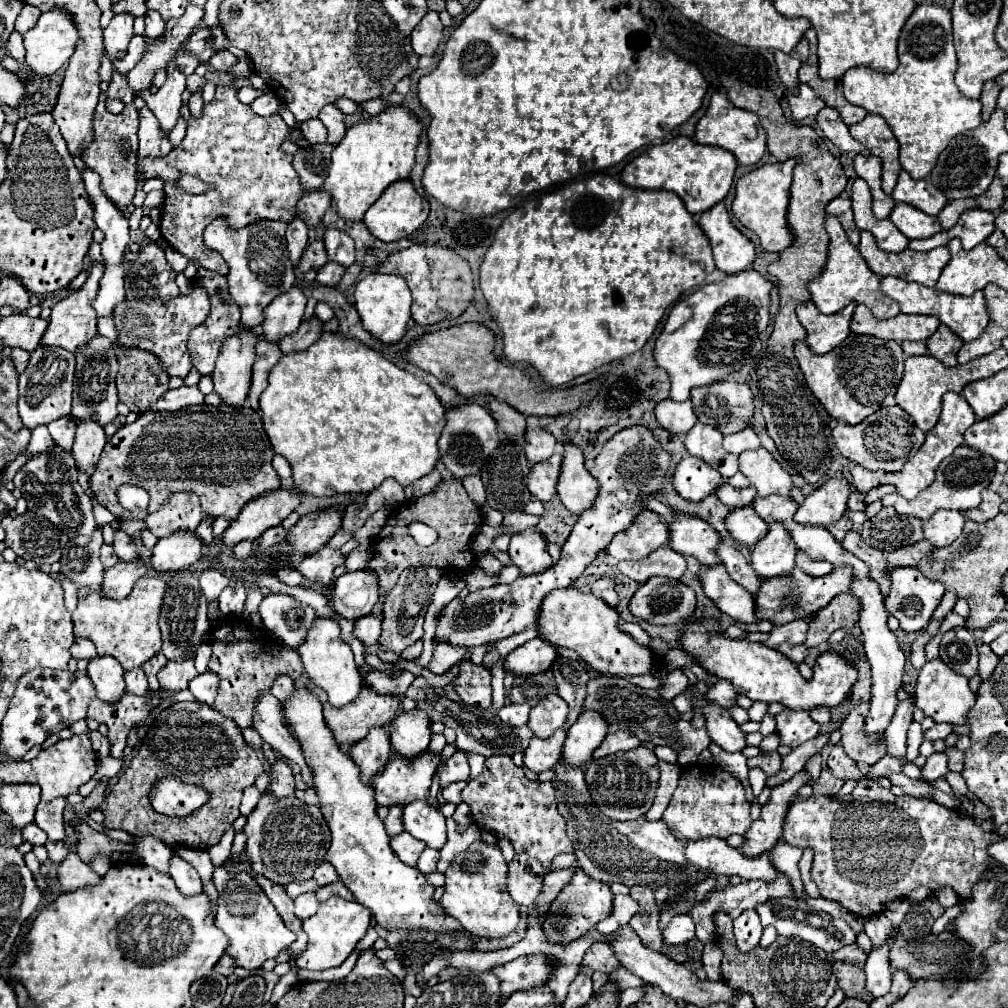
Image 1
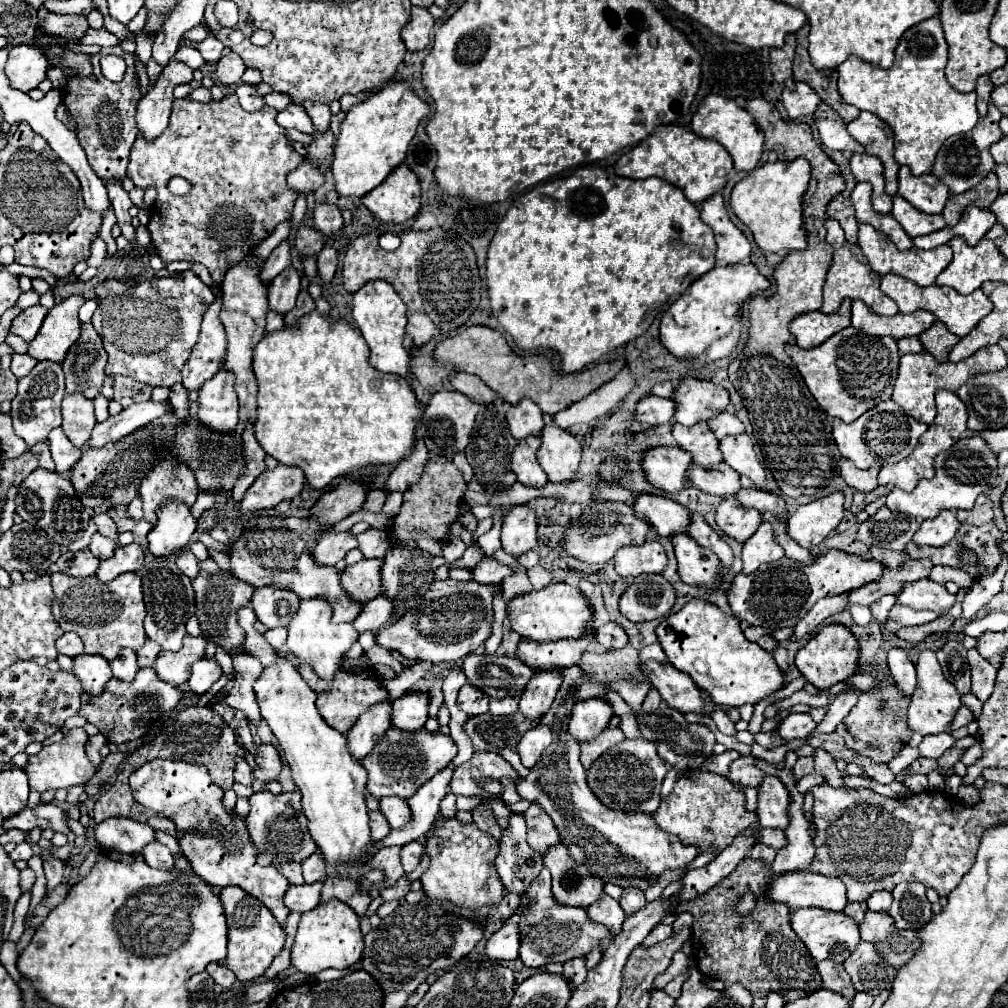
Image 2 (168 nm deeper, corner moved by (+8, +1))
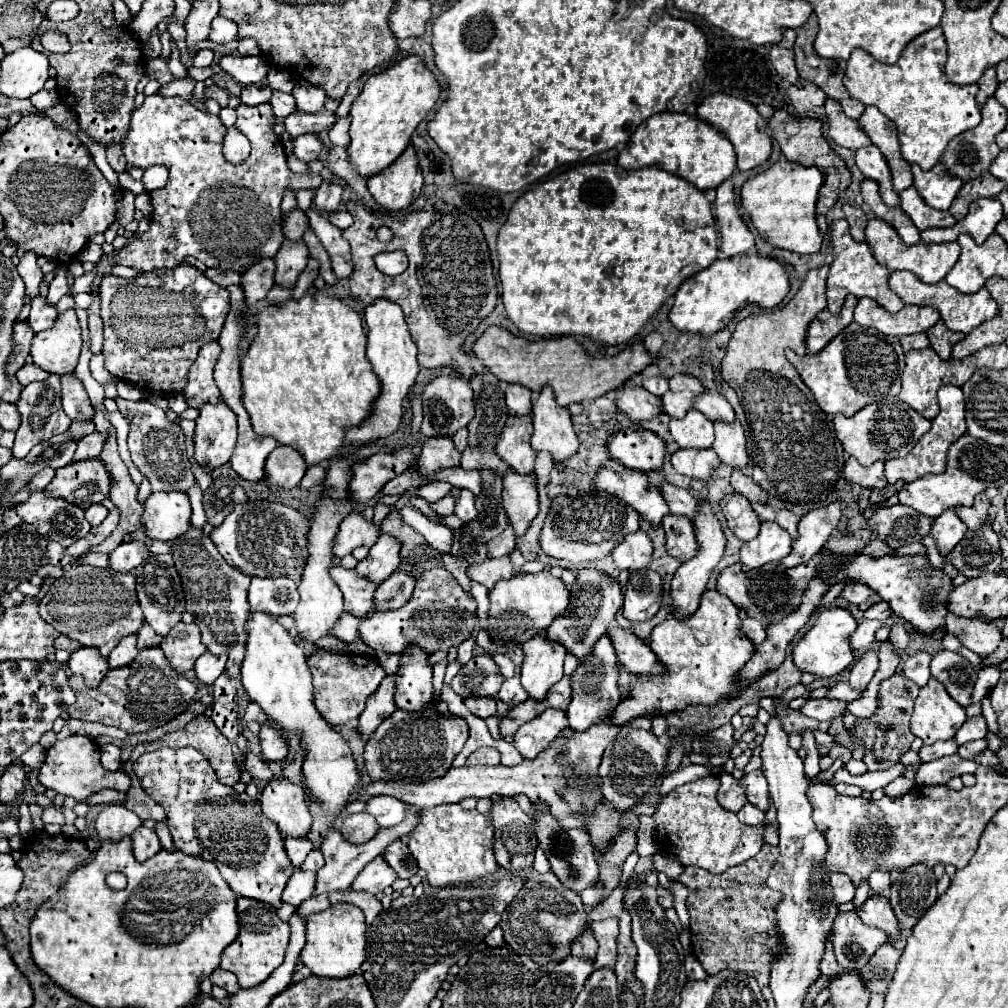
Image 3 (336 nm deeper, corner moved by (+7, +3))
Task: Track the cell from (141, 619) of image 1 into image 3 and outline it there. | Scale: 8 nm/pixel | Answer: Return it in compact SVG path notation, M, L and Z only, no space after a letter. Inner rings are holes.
M89 564L67 568L61 578L53 580L45 598L39 602L39 616L59 634L77 640L81 646L97 648L103 656L109 656L121 638L135 634L143 626L143 614L135 594L135 576L131 572L113 572L111 568L93 568Z

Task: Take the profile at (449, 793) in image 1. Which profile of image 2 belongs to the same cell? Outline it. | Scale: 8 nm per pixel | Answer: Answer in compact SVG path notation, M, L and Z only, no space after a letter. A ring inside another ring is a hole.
M450 792L440 802L440 814L446 818L442 828L434 828L434 834L426 840L426 852L430 854L430 866L422 874L420 882L430 900L448 900L460 908L480 910L484 906L494 906L504 900L504 886L494 866L498 854L498 842L486 832L460 824L454 818L456 796Z

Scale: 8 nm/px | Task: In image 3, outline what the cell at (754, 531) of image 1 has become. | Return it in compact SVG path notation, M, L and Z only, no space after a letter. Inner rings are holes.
M729 494L721 500L721 510L725 514L727 526L733 530L733 534L741 540L751 540L757 536L761 520L757 520L757 514L753 512L749 500L741 494Z

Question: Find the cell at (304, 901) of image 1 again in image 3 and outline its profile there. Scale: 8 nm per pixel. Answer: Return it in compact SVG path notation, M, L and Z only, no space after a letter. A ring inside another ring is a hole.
M295 870L293 876L289 878L285 892L283 892L283 902L289 902L293 906L299 906L305 902L315 890L315 874L313 872L303 872Z

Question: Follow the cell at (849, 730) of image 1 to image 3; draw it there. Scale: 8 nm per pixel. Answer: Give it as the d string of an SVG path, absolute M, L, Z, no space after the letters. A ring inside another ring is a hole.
M893 674L889 680L881 684L879 698L881 706L869 720L857 720L855 732L861 736L865 744L865 758L867 770L887 770L899 762L899 756L911 748L913 734L909 730L909 720L913 714L913 702L919 694L919 686L907 680L903 674Z

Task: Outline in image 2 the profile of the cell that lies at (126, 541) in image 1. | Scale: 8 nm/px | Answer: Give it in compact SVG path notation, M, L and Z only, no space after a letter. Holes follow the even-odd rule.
M98 514L92 520L96 522L98 532L104 534L106 538L112 538L112 542L116 542L116 546L118 546L118 530L116 530L116 524L114 524L112 518L108 514Z

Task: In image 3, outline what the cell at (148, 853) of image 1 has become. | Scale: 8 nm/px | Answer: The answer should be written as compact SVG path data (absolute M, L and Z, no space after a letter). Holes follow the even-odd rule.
M121 804L105 806L99 812L97 822L95 822L95 828L97 828L97 834L101 840L105 840L105 838L119 840L123 836L129 836L139 826L141 826L139 816Z

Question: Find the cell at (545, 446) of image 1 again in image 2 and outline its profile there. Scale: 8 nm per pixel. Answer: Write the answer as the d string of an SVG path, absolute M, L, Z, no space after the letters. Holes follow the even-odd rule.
M522 400L518 406L508 408L508 426L512 436L522 442L528 436L540 436L540 430L544 430L544 418L538 406L532 400Z

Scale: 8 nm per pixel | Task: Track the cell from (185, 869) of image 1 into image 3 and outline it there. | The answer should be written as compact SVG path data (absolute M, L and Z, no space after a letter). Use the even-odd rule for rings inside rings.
M145 826L137 828L137 832L133 832L131 840L133 840L133 856L137 862L145 862L161 850L159 838L151 828L145 828Z

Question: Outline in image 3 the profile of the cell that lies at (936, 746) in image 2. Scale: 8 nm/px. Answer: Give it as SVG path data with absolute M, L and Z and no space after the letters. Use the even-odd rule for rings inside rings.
M983 714L981 716L975 716L975 718L969 718L955 734L955 740L959 744L965 744L969 740L979 740L987 734L987 724L985 724L985 718Z

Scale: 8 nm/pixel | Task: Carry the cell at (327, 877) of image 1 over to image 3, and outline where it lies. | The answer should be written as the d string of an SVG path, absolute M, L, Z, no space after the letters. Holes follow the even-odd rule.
M311 850L309 856L307 856L307 858L303 860L303 864L301 864L301 870L317 872L317 870L321 868L321 864L323 864L323 856L321 856L321 852L319 852L319 850Z

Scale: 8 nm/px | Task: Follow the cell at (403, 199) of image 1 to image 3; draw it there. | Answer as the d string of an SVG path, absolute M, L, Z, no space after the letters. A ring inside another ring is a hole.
M409 144L393 164L367 180L369 192L377 204L387 210L403 210L419 196L423 176L417 162L415 148Z

